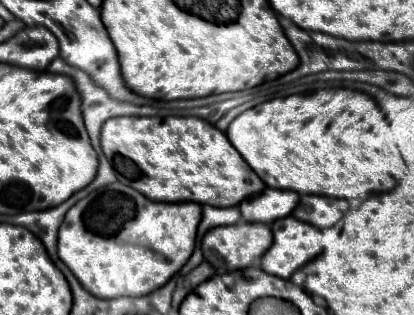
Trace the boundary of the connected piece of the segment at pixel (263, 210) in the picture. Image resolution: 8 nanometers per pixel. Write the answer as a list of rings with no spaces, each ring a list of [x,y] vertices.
[[[264,188],[254,198],[248,198],[240,204],[242,218],[246,222],[264,222],[272,224],[274,220],[280,220],[280,216],[288,216],[294,212],[300,196],[290,190],[274,190]]]

